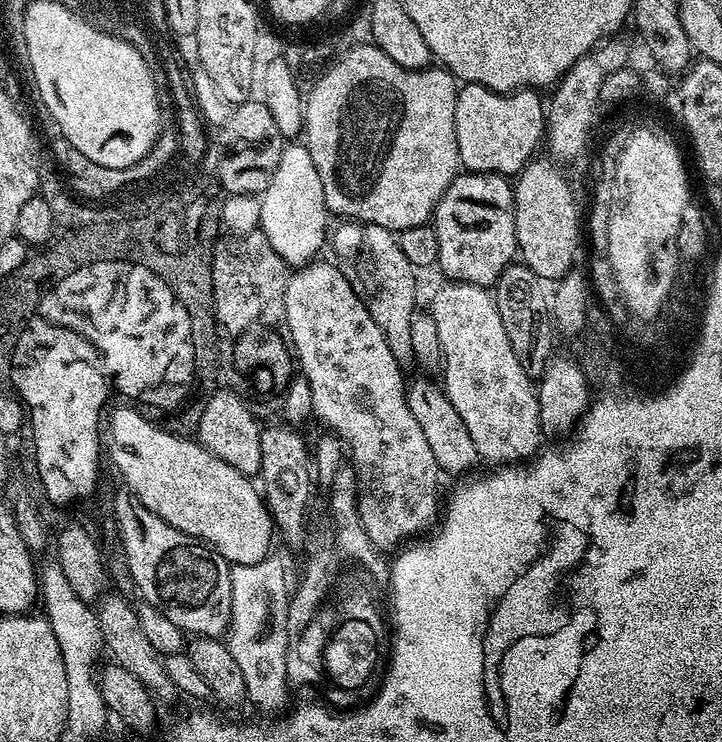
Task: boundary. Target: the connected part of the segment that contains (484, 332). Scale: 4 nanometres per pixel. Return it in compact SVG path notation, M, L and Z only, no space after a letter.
M447 281L444 284L435 292L428 311L437 323L443 360L442 386L447 397L454 410L461 415L474 441L477 455L483 461L486 459L493 463L491 465L506 466L531 459L539 451L542 441L536 388L512 349L495 297L489 289L476 284L460 281Z

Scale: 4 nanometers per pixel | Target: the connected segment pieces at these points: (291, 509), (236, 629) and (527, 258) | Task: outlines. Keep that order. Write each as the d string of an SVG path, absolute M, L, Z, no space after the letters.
M287 423L272 424L261 427L261 468L258 484L262 489L264 504L272 515L275 531L292 548L303 549L306 544L304 538L304 515L308 512L308 499L312 496L314 485L314 468L310 463L310 448L304 445L295 427Z
M271 553L257 563L236 564L231 567L231 622L226 633L226 643L230 654L244 675L248 704L269 716L277 715L284 709L286 696L290 693L286 672L287 620L290 604L290 584L286 578L283 560Z
M533 158L515 177L516 246L522 263L541 281L558 282L573 271L582 240L582 212L576 209L572 188L555 159Z

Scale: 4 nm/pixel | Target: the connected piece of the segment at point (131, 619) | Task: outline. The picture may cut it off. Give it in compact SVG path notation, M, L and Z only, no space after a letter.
M108 594L99 601L101 604L100 608L98 606L96 618L101 628L103 647L112 655L109 657L126 670L130 670L130 674L134 674L134 678L138 678L138 682L142 682L142 686L146 686L153 697L161 701L177 698L178 691L164 669L161 653L156 652L146 638L145 631L139 625L139 618L136 617L137 609L132 604L128 605L123 598L125 597L120 594Z

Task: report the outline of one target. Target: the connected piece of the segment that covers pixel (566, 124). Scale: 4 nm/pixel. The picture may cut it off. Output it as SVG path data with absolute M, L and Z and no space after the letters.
M608 38L591 48L586 55L572 64L572 69L555 85L556 93L546 104L546 148L557 161L572 160L584 152L592 123L596 120L596 104L601 103L600 91L606 74L629 67L628 44L621 38Z

